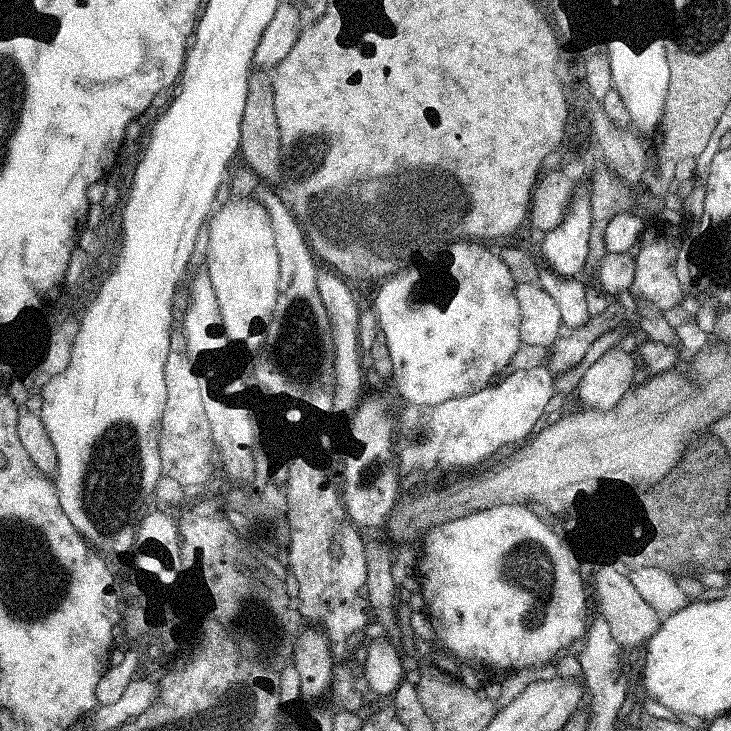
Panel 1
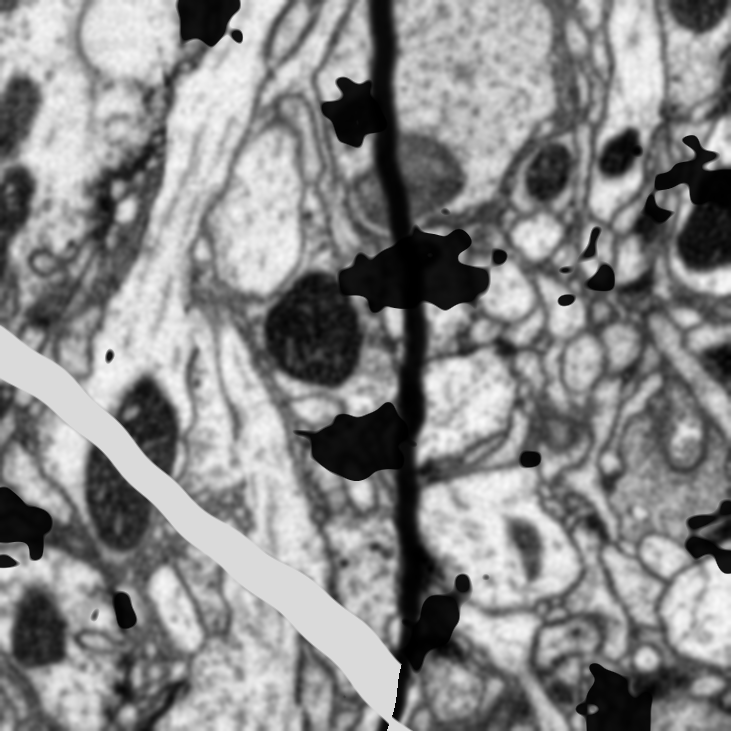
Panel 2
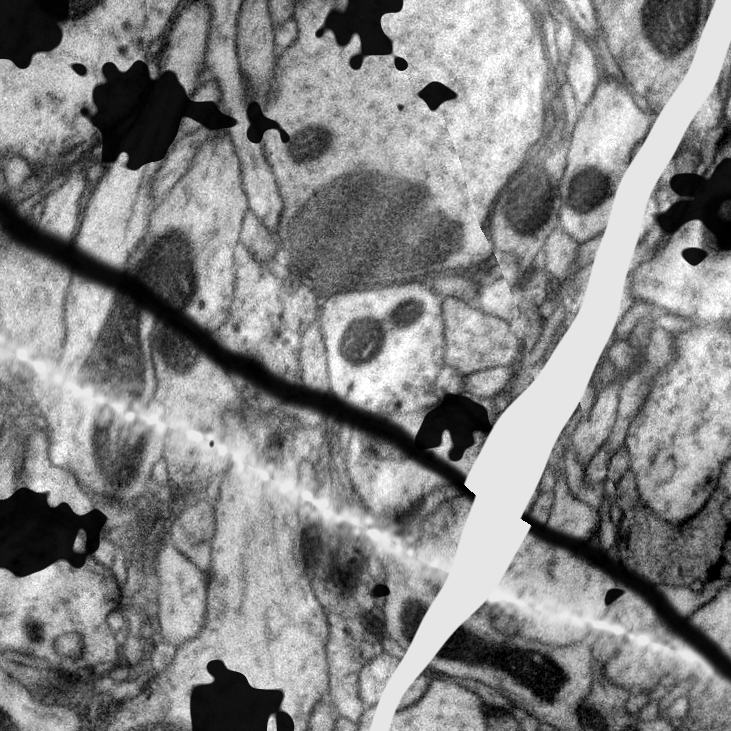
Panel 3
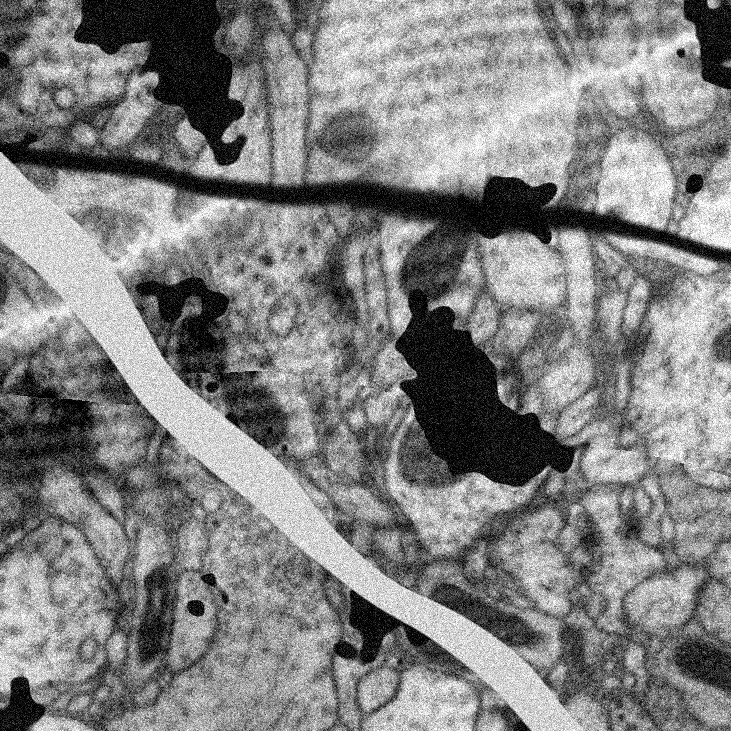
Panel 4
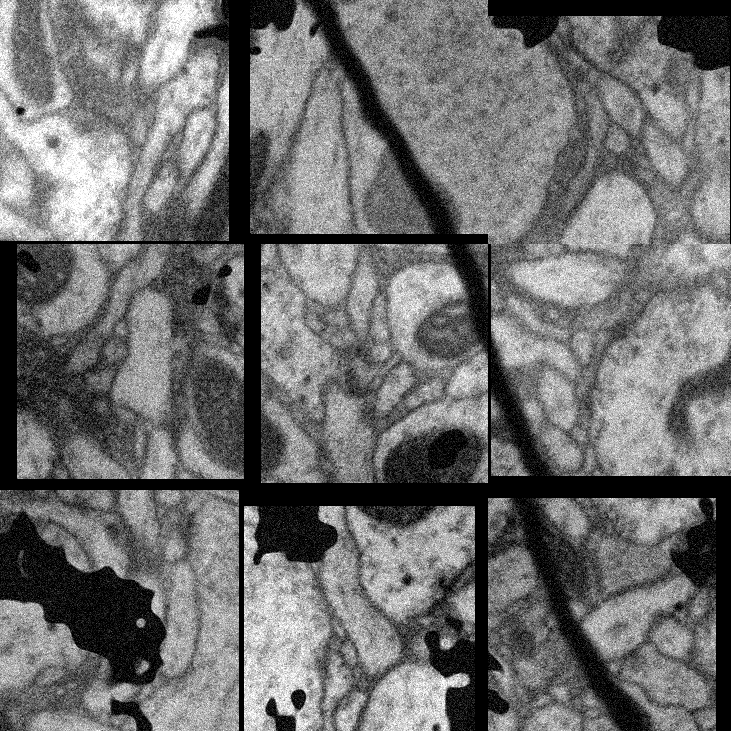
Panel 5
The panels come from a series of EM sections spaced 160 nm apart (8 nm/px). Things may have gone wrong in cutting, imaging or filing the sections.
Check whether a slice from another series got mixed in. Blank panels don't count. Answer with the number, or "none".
none

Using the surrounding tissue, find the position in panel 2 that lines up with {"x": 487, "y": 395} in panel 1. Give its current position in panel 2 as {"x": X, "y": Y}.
{"x": 463, "y": 361}

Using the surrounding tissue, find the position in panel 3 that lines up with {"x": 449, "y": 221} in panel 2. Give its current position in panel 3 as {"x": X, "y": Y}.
{"x": 442, "y": 270}

